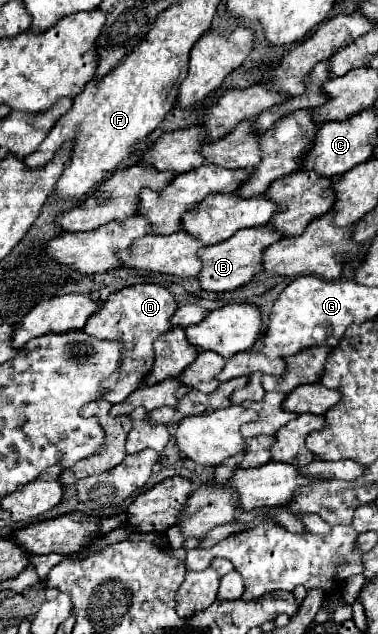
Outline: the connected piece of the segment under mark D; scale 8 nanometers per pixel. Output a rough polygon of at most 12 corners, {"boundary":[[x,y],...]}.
{"boundary":[[125,287],[91,315],[85,331],[131,343],[103,381],[121,403],[153,367],[153,343],[171,329],[173,293]]}

